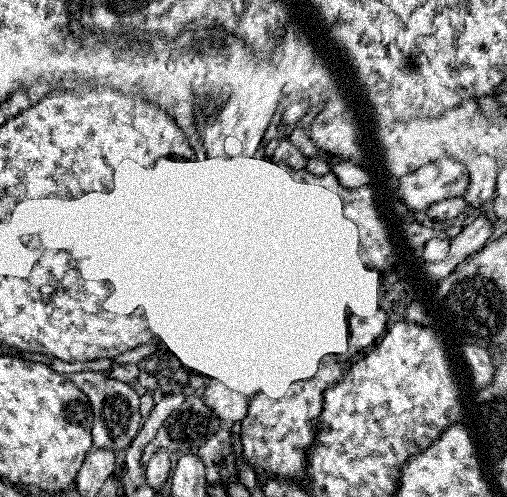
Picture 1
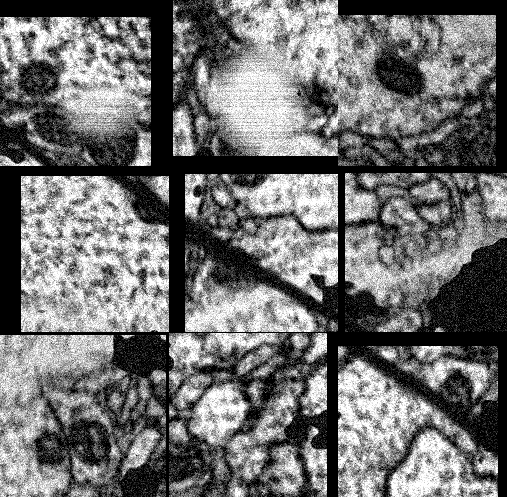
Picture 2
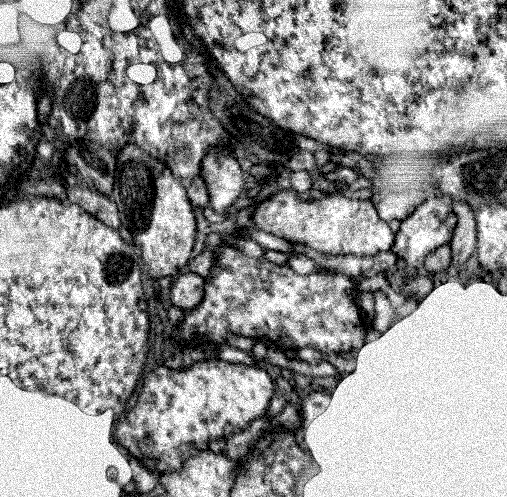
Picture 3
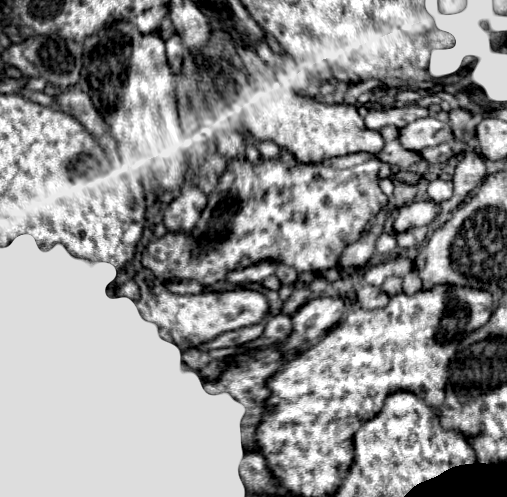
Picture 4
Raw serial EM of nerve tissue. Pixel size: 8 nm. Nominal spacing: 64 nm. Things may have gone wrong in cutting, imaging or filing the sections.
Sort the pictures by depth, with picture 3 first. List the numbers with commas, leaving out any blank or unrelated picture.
3, 1, 4, 2

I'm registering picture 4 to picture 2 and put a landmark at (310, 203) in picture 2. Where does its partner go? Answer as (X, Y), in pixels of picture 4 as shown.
(307, 131)

